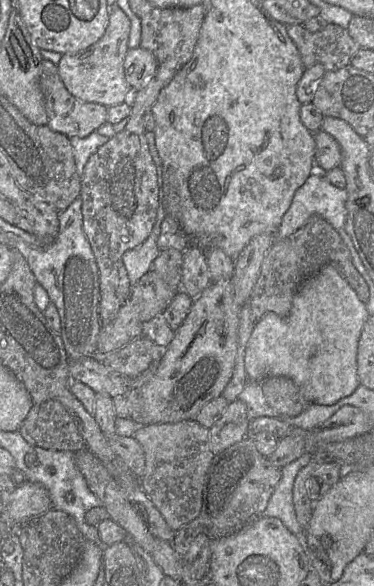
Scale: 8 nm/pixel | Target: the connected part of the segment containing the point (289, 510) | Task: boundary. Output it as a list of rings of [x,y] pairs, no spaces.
[[[304,453],[281,468],[281,479],[263,512],[263,517],[278,518],[296,536],[302,536],[305,529],[302,528],[296,518],[293,504],[293,487],[298,472],[310,462],[312,456],[310,453]]]

